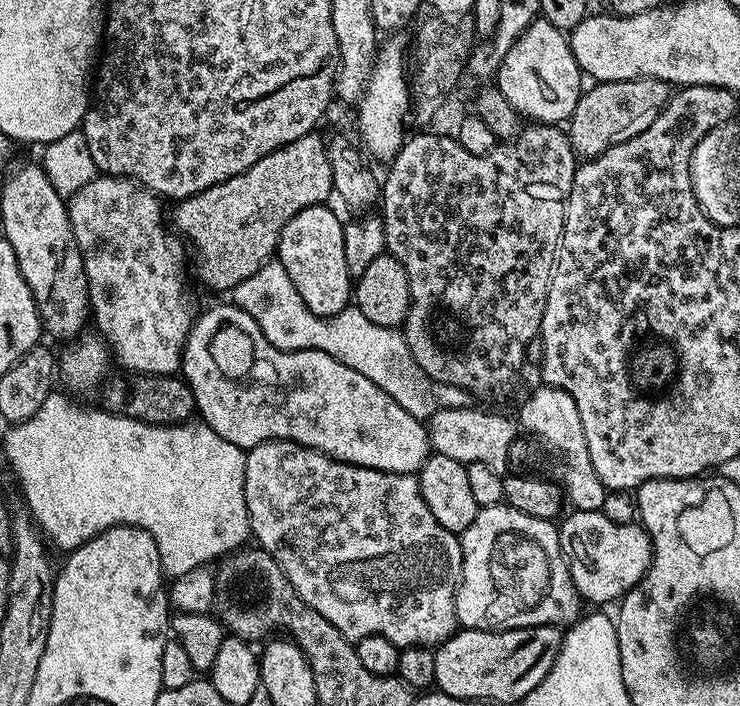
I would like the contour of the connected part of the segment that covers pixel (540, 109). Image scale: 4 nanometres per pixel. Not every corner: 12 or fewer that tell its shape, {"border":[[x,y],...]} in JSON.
{"border":[[533,20],[494,85],[521,117],[572,119],[582,73],[568,36]]}

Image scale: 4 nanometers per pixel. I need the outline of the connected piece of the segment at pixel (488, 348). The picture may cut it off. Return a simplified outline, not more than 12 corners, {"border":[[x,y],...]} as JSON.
{"border":[[429,130],[382,180],[419,368],[473,394],[537,339],[566,204]]}

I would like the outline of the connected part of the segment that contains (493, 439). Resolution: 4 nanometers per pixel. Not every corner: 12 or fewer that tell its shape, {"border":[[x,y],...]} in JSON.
{"border":[[444,408],[426,424],[435,455],[503,475],[512,417]]}

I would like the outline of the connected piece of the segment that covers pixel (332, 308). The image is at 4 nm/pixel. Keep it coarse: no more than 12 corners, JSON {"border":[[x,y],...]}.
{"border":[[324,204],[290,218],[278,259],[316,316],[349,307],[344,224]]}

